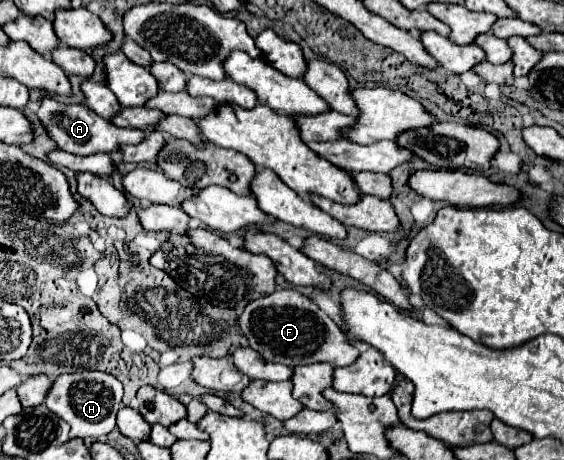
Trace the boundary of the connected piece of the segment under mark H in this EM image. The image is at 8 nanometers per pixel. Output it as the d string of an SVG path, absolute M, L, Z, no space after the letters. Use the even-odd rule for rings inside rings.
M83 371L83 373L65 373L59 375L45 397L45 407L53 411L71 427L71 437L91 437L105 439L109 431L115 429L115 415L121 407L123 385L113 375L103 371Z

